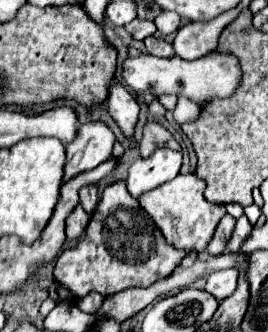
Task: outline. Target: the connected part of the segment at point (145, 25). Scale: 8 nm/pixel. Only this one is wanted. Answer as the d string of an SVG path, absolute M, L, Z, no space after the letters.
M140 17L132 19L130 23L126 23L126 25L124 25L124 29L126 29L134 39L140 39L140 41L156 33L156 25L154 25L154 21L140 19Z

